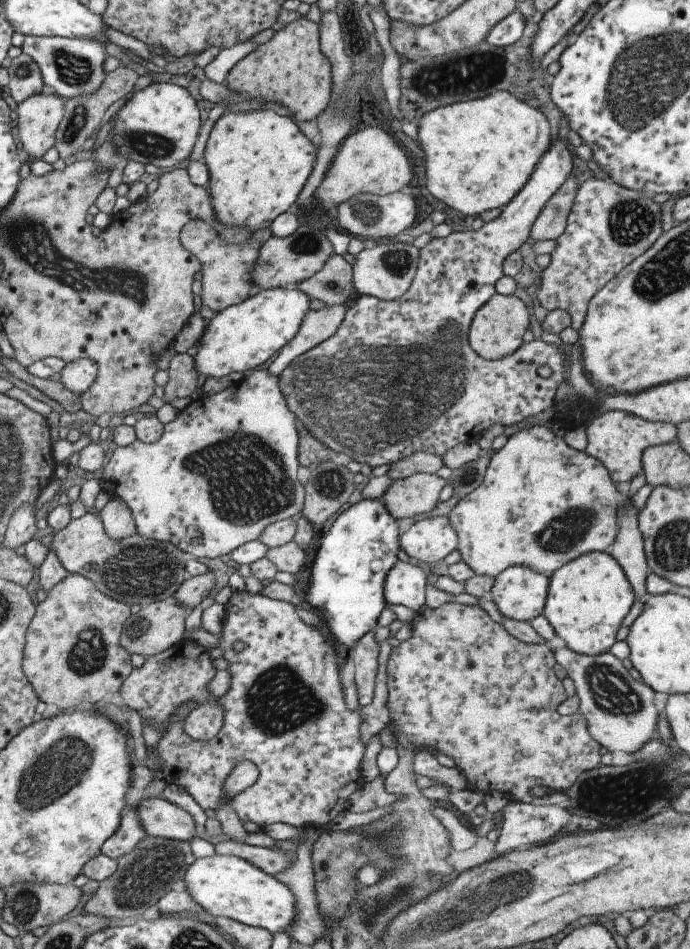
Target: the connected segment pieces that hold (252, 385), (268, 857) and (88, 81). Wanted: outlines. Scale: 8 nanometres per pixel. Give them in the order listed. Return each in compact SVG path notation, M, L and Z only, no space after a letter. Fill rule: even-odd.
M253 369L221 392L203 395L177 411L175 419L163 425L161 436L154 443L135 440L127 446L117 446L101 468L98 479L101 490L107 492L108 497L125 502L141 538L168 542L188 558L219 558L241 544L257 541L268 524L291 519L300 513L304 485L295 478L299 466L295 419L285 406L277 377L265 369Z
M220 838L217 845L213 845L211 848L217 855L231 855L241 858L241 860L247 860L249 864L253 864L269 876L275 876L281 870L289 868L294 855L290 852L281 854L281 852L269 850L269 848L256 847L251 844L230 841L229 839L224 840L223 838Z
M25 36L20 50L37 63L45 89L53 92L59 98L75 98L83 94L93 94L103 82L103 62L106 52L99 44L89 38L63 38L55 36Z

